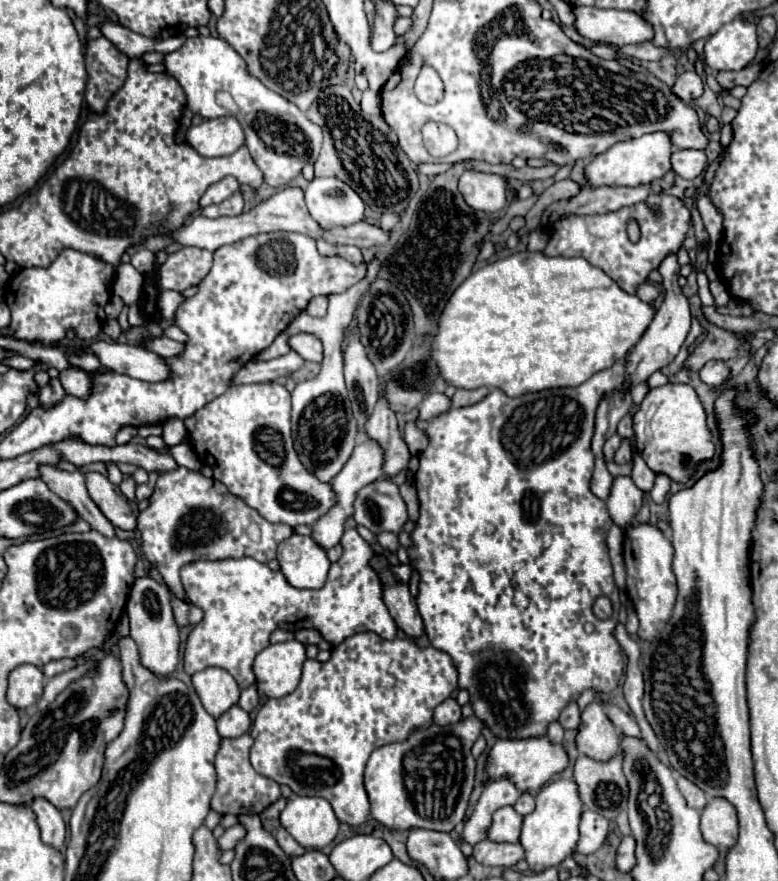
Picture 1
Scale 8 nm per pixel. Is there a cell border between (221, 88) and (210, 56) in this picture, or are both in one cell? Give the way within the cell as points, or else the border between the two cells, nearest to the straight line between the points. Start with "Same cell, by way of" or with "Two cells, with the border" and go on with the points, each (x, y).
Same cell, by way of (212, 84), (208, 68)

